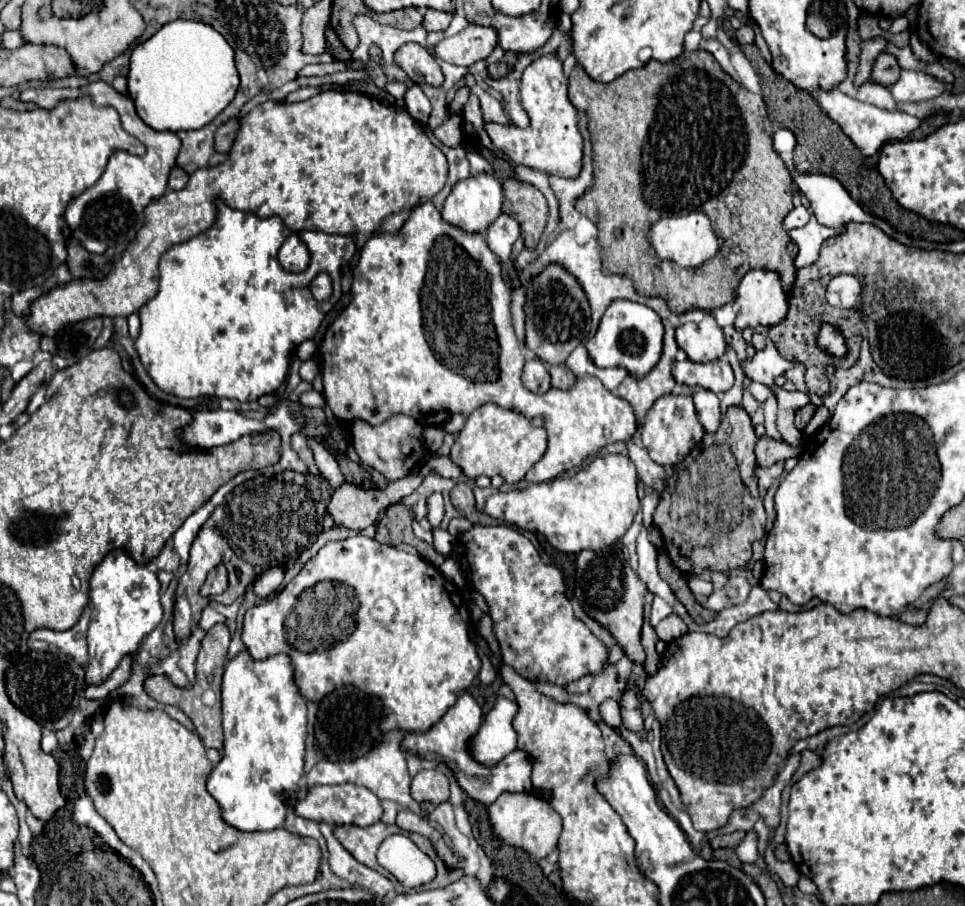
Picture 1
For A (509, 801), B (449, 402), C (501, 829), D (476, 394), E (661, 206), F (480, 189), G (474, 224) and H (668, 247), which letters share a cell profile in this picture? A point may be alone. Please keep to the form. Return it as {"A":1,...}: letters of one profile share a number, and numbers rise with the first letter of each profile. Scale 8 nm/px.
{"A":1,"B":2,"C":1,"D":2,"E":3,"F":4,"G":4,"H":5}

